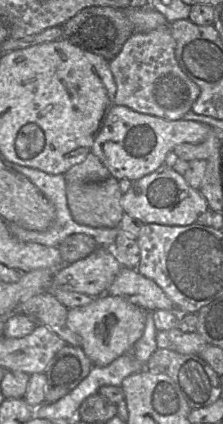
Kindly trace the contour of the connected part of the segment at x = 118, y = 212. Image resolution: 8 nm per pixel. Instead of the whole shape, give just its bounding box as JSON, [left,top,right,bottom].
[66,180,124,227]

